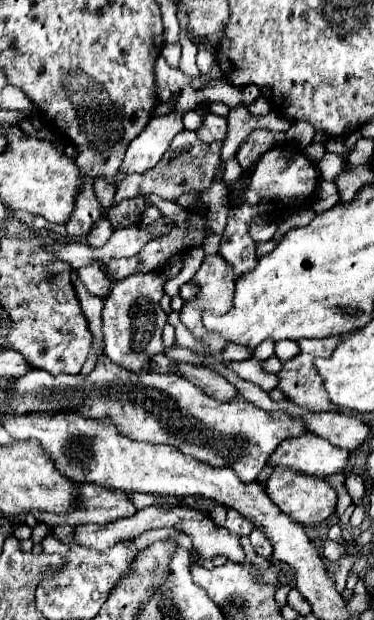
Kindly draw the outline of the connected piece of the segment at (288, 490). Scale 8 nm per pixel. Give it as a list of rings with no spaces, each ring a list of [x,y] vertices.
[[[277,466],[273,476],[267,480],[265,492],[279,506],[281,512],[291,516],[301,526],[317,526],[325,522],[335,512],[335,504],[337,504],[335,490],[323,478],[307,476],[307,474],[295,472],[291,468],[281,468],[281,466]]]

